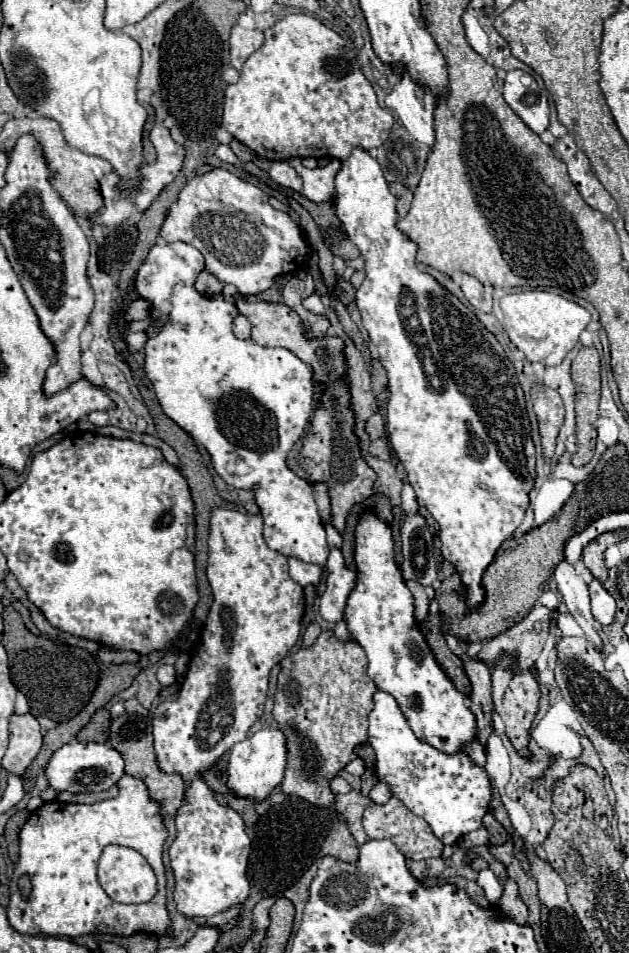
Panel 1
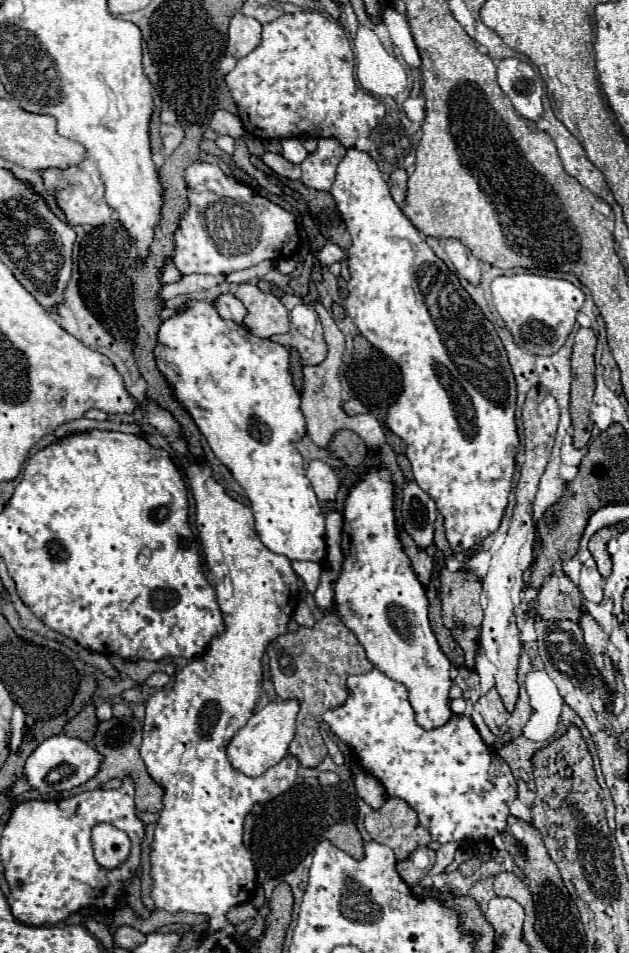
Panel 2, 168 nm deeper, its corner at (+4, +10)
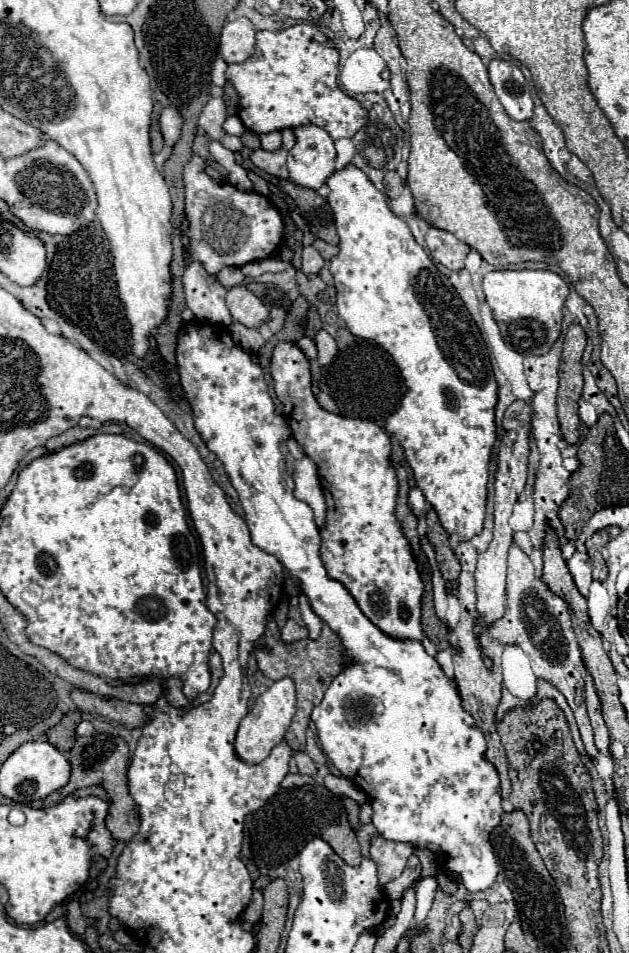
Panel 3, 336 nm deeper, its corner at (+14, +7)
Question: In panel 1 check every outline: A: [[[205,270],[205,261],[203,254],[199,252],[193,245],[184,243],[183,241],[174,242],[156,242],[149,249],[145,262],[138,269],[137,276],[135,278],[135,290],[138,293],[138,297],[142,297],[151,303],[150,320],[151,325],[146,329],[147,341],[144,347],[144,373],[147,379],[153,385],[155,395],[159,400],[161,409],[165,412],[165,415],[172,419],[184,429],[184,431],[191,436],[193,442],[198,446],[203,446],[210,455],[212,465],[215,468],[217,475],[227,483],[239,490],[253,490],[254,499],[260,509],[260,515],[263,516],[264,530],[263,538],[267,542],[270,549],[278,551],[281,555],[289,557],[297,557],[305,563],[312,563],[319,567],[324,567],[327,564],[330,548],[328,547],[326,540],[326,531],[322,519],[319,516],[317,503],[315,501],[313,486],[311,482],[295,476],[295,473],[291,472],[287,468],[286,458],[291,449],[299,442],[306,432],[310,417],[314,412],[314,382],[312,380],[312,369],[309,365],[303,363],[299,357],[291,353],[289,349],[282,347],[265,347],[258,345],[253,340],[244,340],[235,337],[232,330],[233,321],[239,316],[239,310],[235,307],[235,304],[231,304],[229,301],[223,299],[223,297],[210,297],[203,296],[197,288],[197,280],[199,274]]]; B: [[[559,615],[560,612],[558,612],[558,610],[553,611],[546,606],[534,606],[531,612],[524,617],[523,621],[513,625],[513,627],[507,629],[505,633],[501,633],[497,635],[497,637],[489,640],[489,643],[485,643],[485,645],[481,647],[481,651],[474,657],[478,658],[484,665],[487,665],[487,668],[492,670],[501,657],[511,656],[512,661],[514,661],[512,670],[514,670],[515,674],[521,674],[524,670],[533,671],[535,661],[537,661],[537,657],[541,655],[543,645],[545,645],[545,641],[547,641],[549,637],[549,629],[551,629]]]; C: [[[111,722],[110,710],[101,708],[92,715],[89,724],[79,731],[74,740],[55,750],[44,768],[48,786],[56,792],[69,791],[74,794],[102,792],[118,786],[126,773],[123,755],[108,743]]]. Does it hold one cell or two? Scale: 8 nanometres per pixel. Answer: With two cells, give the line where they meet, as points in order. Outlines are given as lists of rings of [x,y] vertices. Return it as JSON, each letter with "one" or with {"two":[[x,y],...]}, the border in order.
{"A":"one","B":"one","C":{"two":[[75,739],[81,742],[107,742]]}}

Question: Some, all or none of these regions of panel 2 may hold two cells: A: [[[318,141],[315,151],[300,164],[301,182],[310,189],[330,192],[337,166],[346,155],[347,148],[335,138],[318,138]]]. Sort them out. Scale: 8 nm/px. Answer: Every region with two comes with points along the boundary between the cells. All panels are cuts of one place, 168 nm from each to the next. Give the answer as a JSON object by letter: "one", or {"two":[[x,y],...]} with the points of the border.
{"A":"one"}

